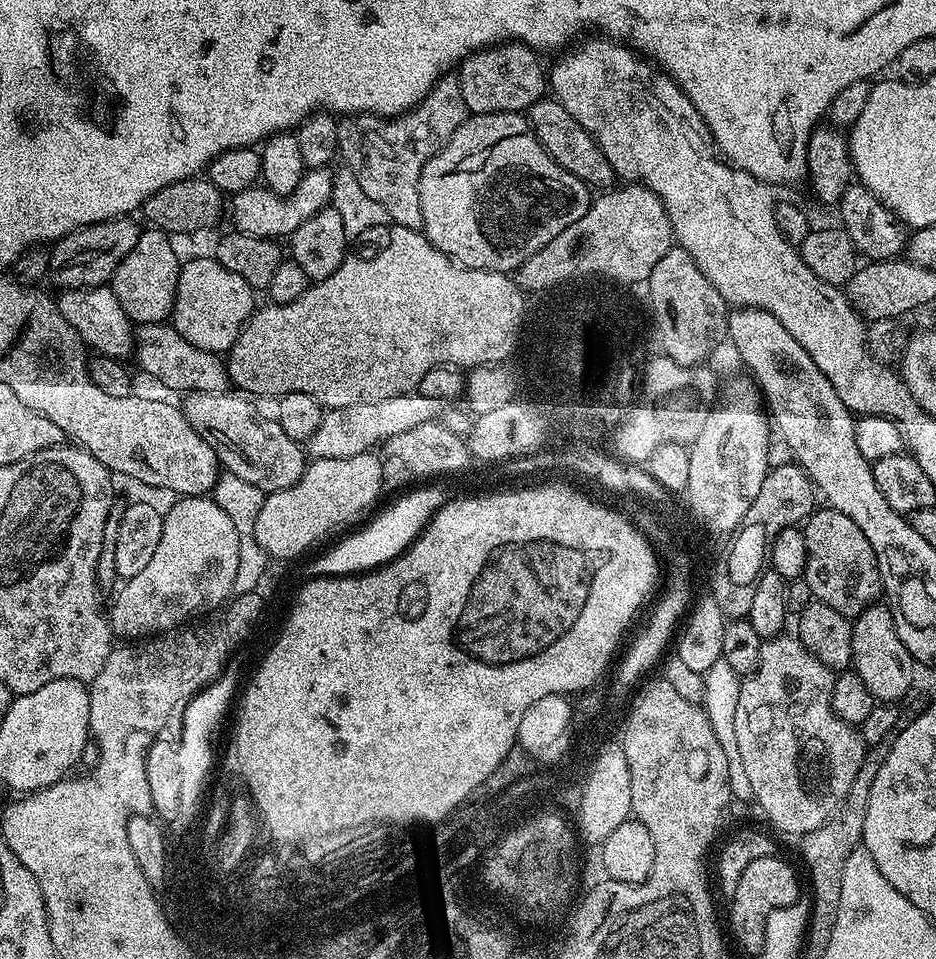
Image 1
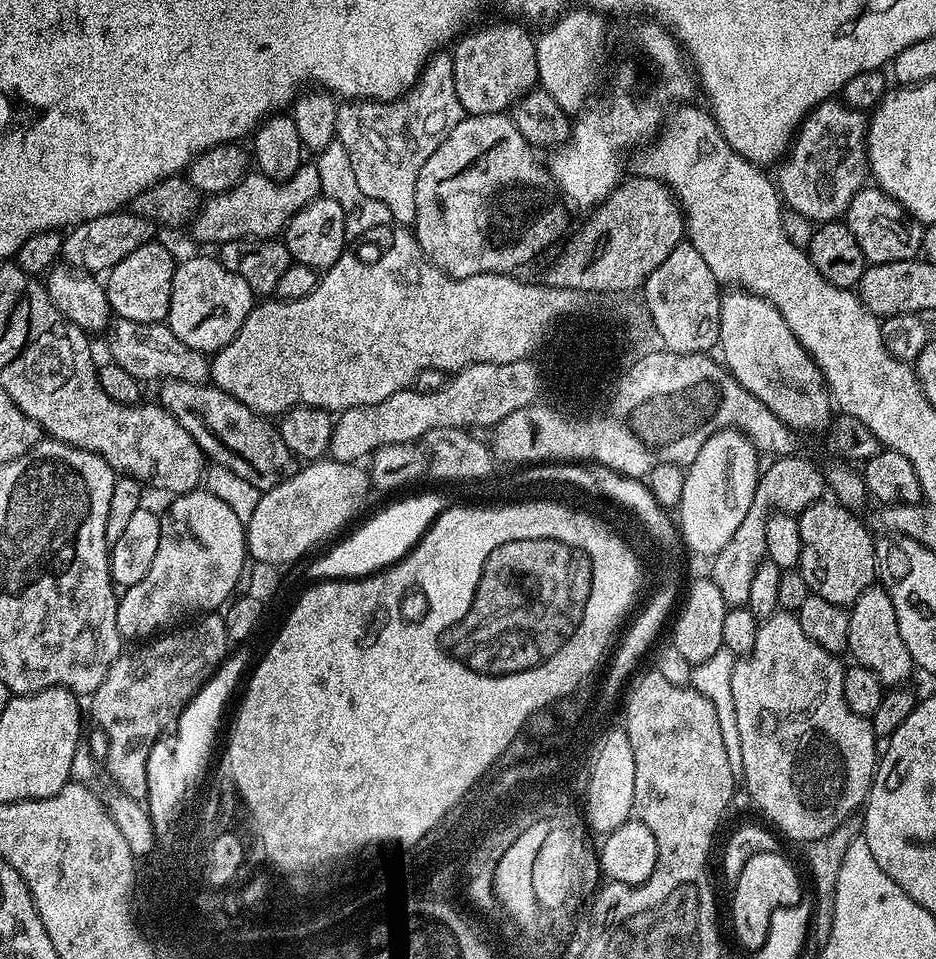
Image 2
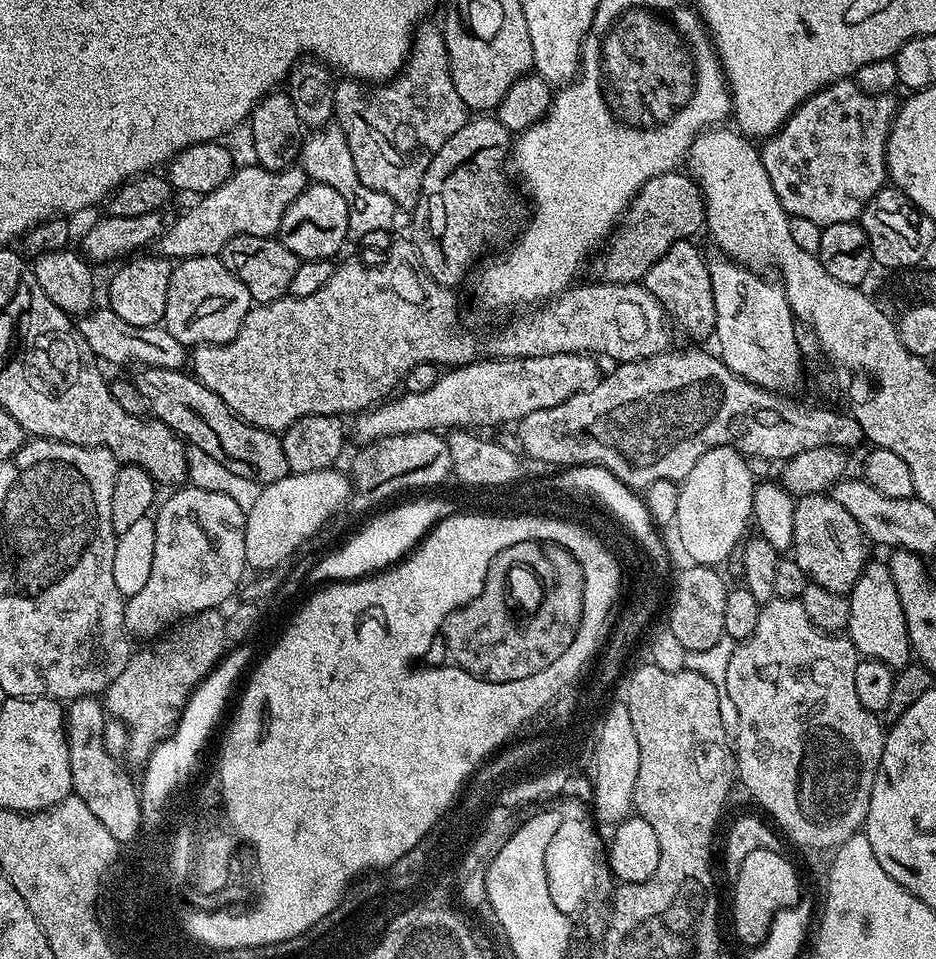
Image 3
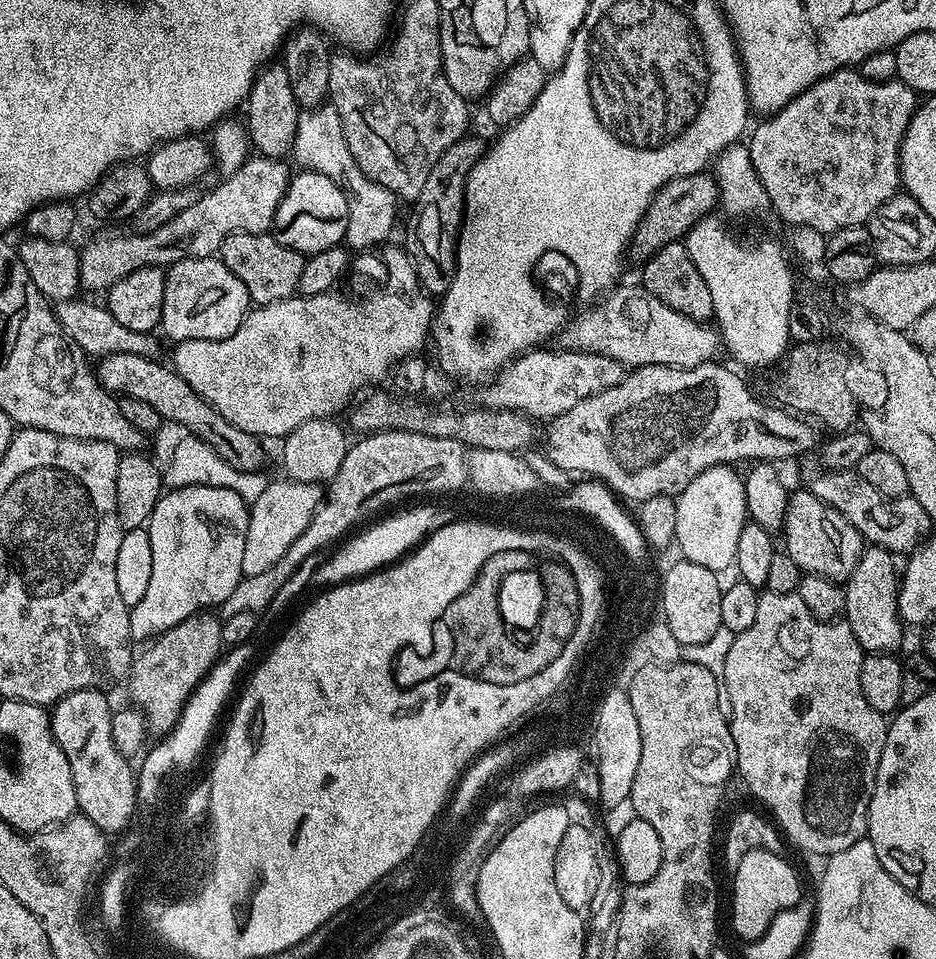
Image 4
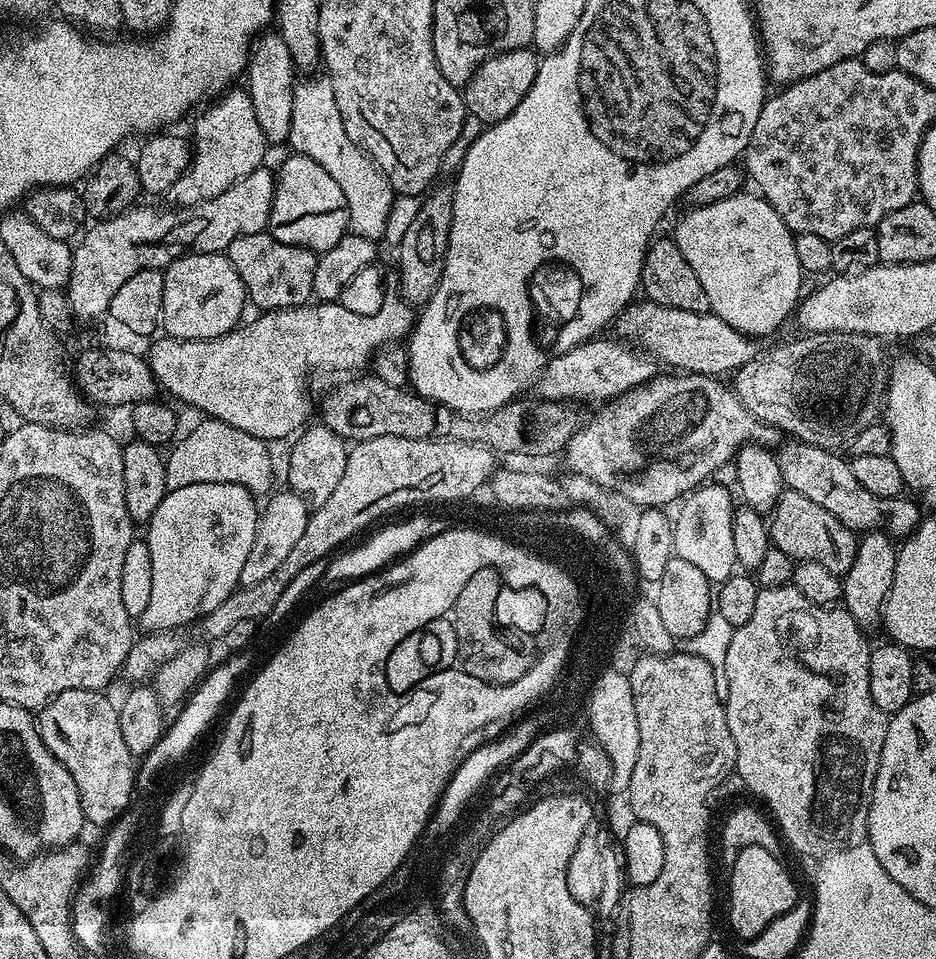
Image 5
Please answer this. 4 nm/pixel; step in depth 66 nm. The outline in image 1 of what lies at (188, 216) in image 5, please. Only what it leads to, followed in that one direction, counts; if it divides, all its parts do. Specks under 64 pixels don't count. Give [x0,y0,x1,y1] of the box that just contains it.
[230,167,334,238]

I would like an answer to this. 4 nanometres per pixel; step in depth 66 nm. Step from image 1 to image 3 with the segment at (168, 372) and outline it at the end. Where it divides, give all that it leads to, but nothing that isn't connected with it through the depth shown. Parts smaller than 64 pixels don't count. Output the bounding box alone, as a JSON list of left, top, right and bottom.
[78,306,189,369]

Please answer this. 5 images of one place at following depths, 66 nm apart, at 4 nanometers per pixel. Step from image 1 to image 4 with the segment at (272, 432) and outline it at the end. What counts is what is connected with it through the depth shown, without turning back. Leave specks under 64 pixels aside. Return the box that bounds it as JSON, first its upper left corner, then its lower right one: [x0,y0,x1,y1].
[94,352,265,471]

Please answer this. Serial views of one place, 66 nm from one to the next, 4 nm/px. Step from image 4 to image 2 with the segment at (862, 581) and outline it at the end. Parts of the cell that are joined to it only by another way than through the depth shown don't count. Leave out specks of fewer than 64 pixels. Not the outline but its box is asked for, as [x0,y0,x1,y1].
[847,586,914,686]

